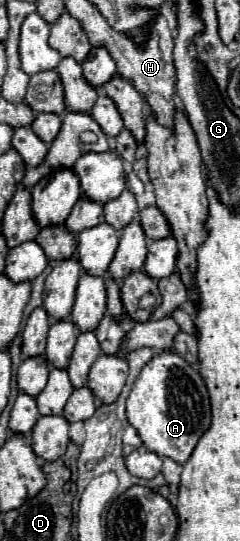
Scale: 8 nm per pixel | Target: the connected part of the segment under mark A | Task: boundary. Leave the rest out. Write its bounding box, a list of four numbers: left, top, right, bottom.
[127,352,211,464]

